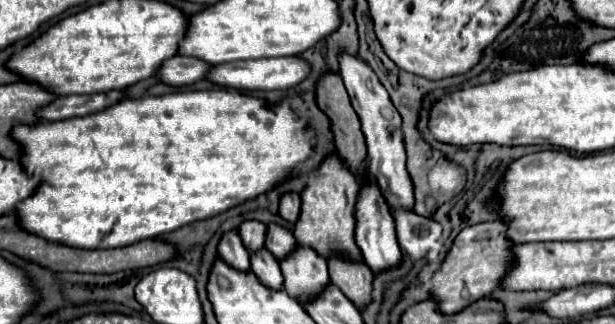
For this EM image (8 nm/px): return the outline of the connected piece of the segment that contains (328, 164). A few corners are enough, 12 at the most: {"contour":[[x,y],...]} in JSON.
{"contour":[[337,156],[301,192],[293,234],[325,260],[363,262],[359,180]]}

